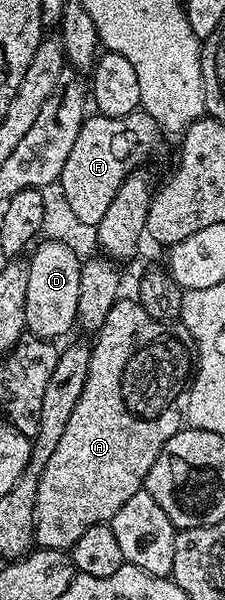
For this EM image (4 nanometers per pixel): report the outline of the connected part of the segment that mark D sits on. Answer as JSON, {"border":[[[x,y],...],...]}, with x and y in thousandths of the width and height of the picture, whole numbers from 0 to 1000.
{"border":[[[204,397],[187,398],[142,420],[147,428],[124,428],[120,433],[129,462],[120,463],[111,543],[151,560],[178,560],[191,567],[249,568],[253,560],[289,560],[307,552],[329,552],[342,538],[369,433],[342,428],[333,418],[316,417],[289,403]]]}

